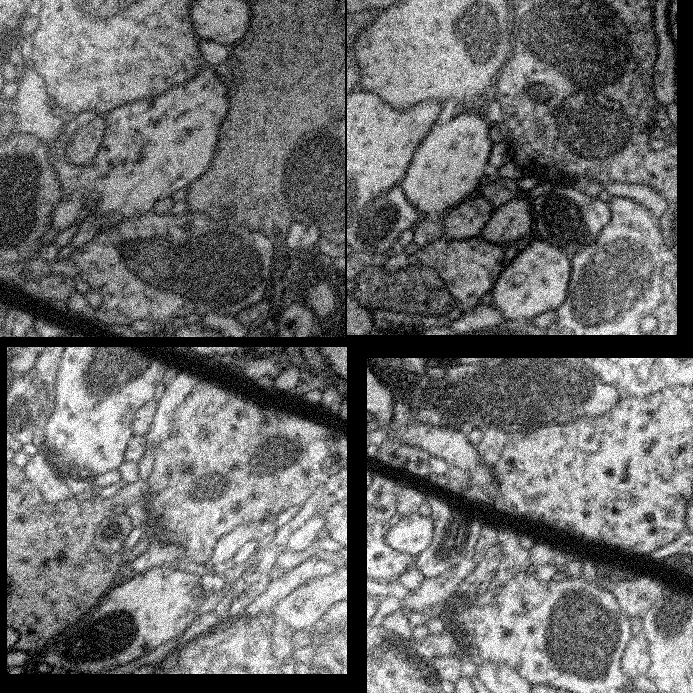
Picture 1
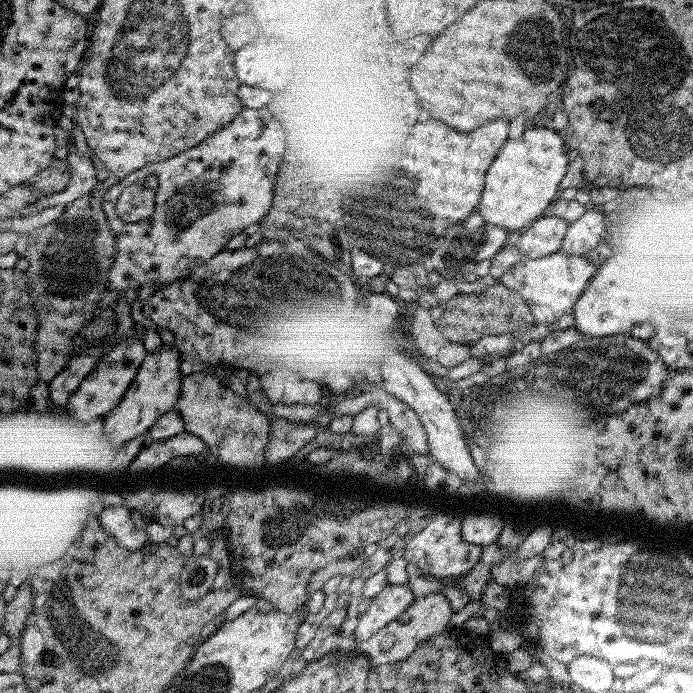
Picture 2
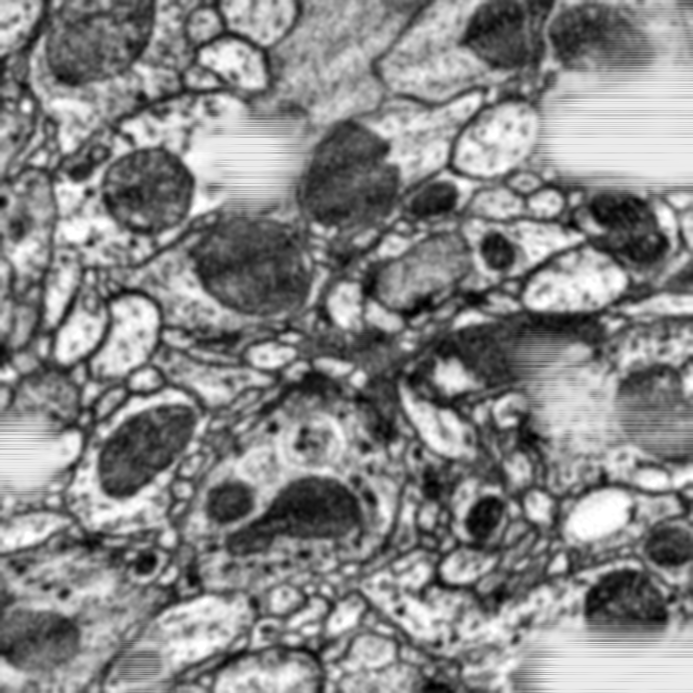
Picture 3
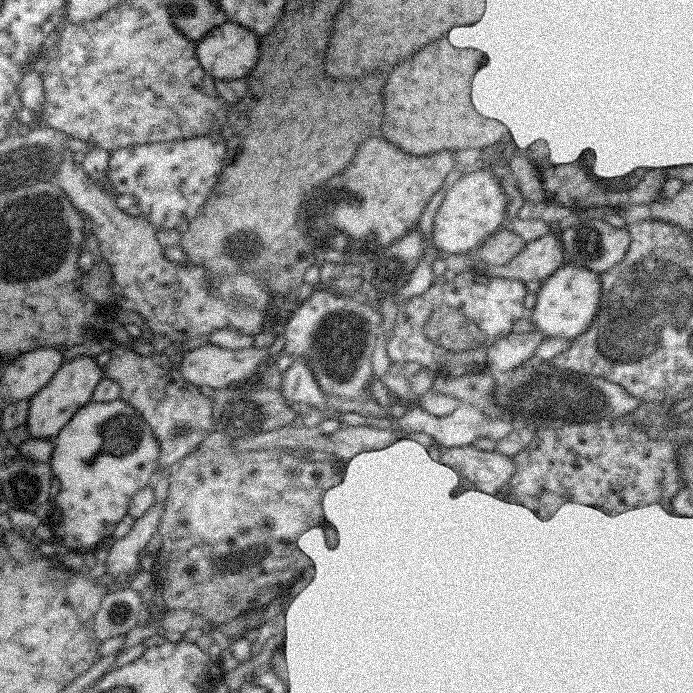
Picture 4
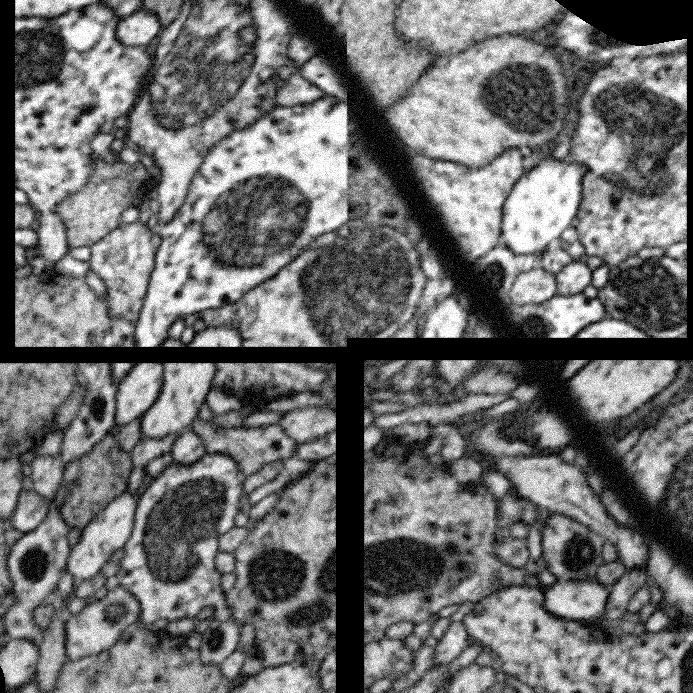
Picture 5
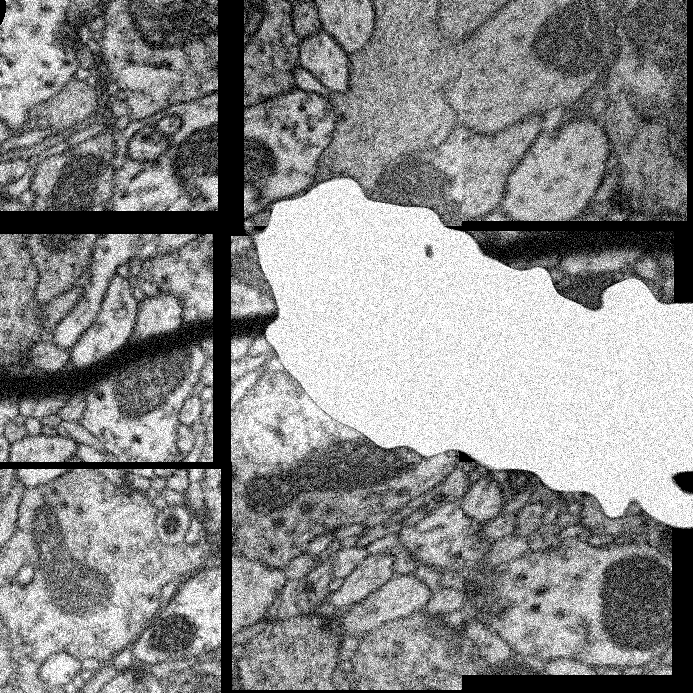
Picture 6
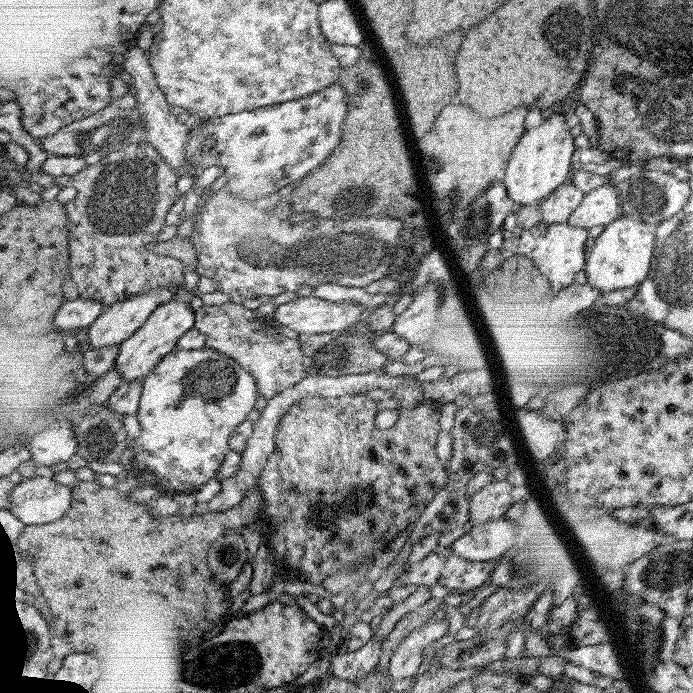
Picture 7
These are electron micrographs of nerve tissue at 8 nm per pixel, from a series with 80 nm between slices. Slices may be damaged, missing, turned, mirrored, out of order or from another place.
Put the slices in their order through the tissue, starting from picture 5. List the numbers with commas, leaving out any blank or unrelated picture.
5, 3, 6, 2, 1, 7, 4

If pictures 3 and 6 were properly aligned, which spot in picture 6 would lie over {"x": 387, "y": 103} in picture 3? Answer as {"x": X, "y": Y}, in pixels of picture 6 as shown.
{"x": 459, "y": 130}

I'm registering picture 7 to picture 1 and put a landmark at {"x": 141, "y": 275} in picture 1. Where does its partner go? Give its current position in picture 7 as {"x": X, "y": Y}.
{"x": 248, "y": 261}

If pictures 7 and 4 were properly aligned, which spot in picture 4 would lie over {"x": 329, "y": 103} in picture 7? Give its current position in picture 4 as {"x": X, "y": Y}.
{"x": 215, "y": 143}

